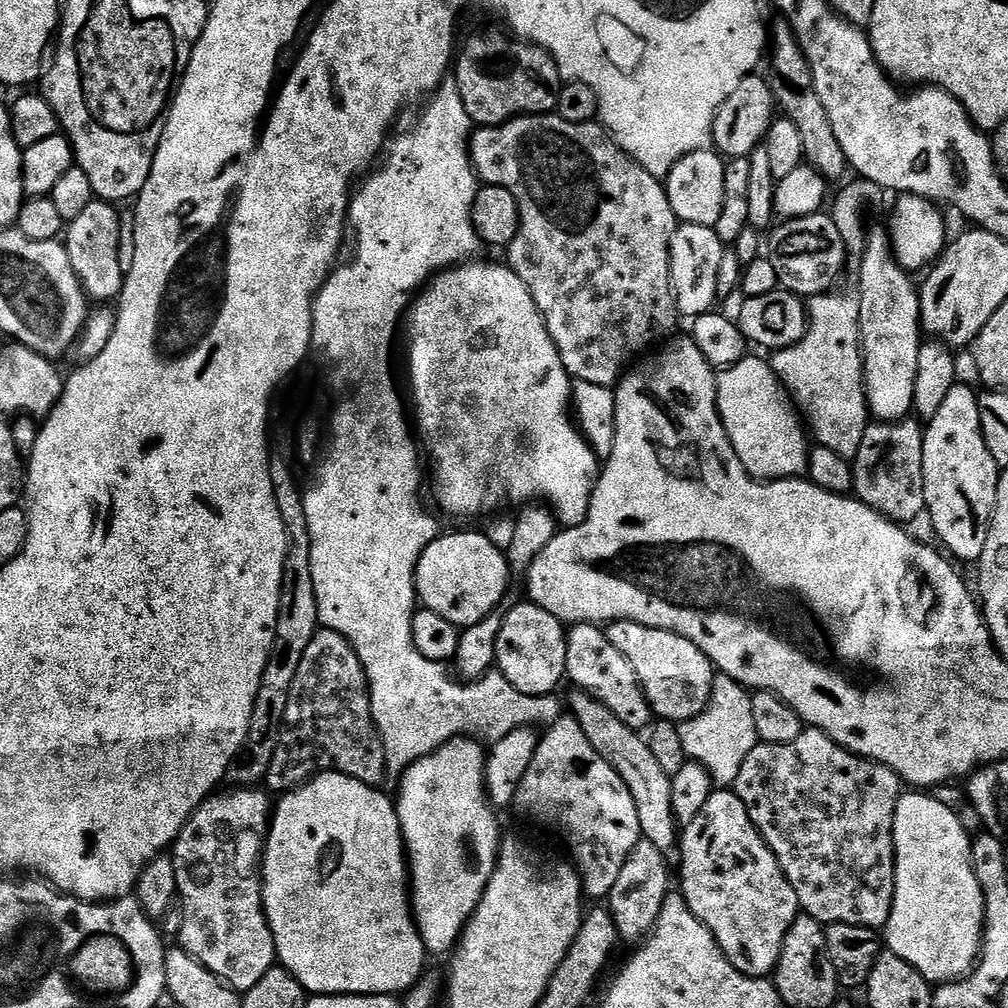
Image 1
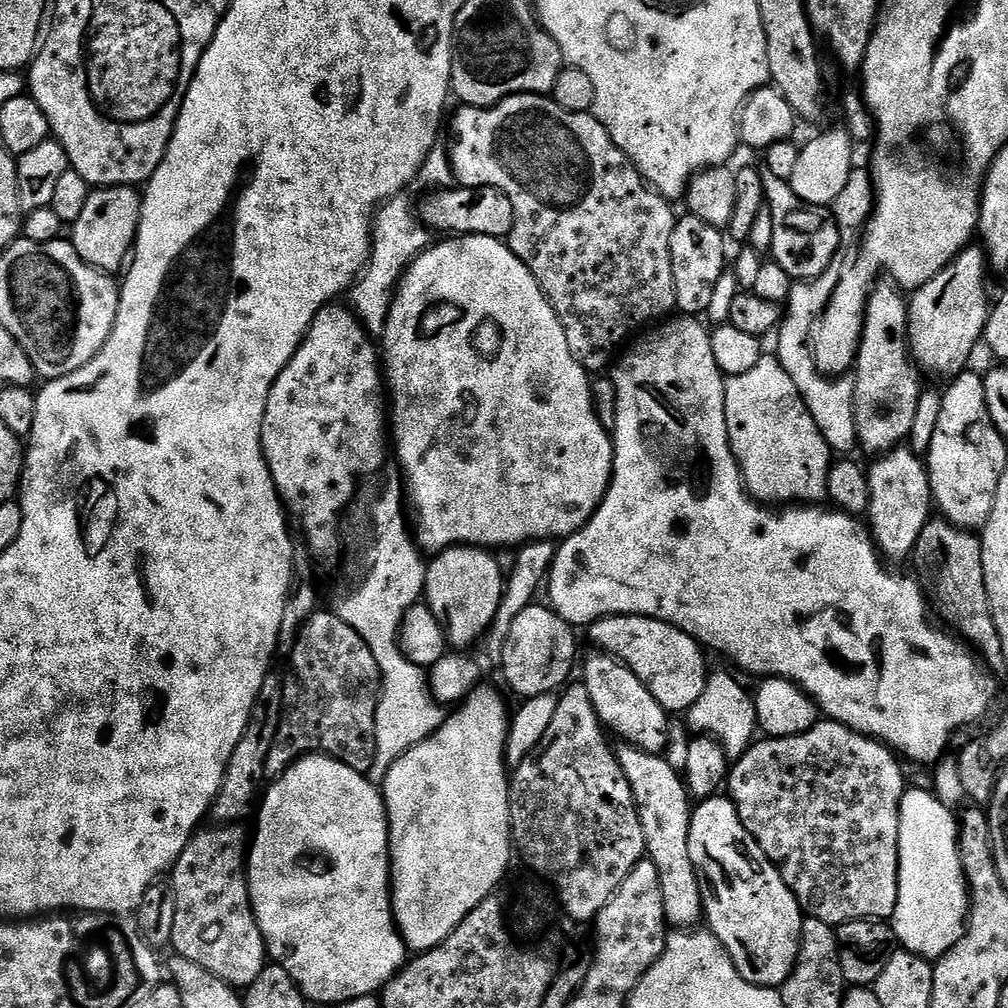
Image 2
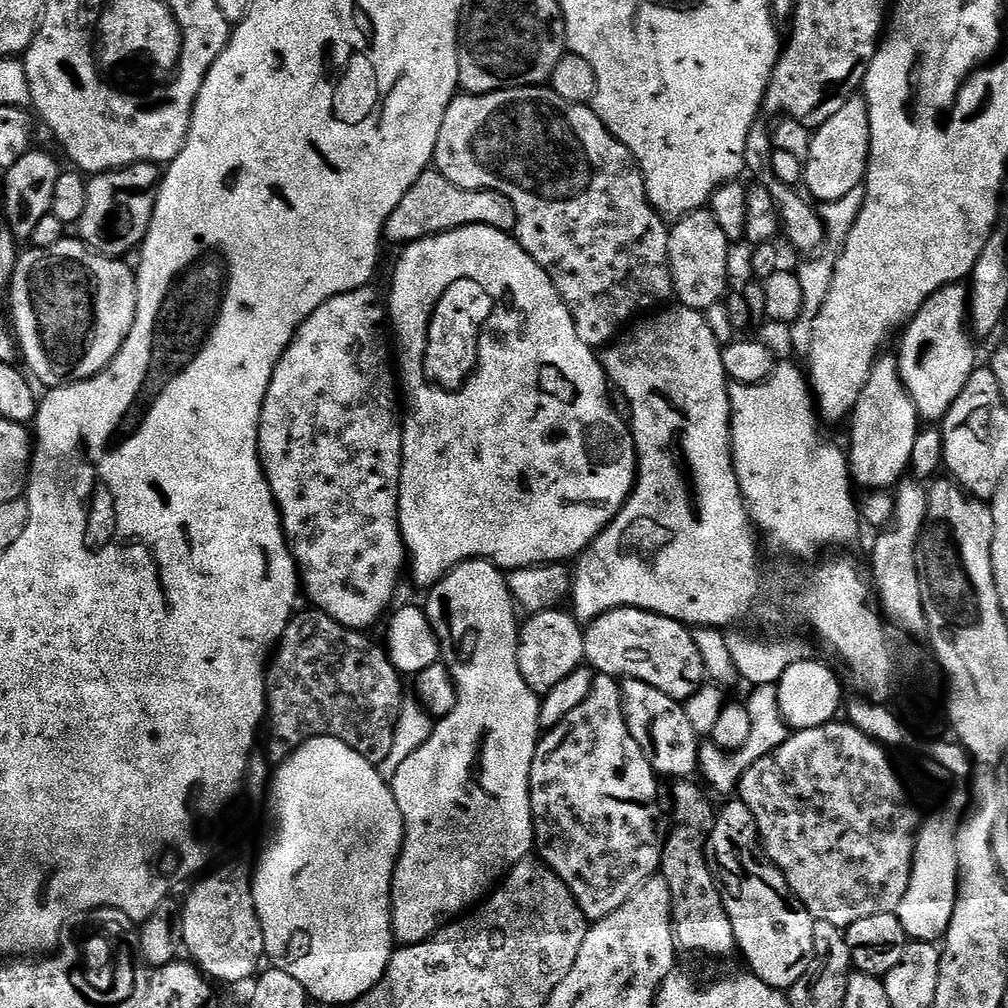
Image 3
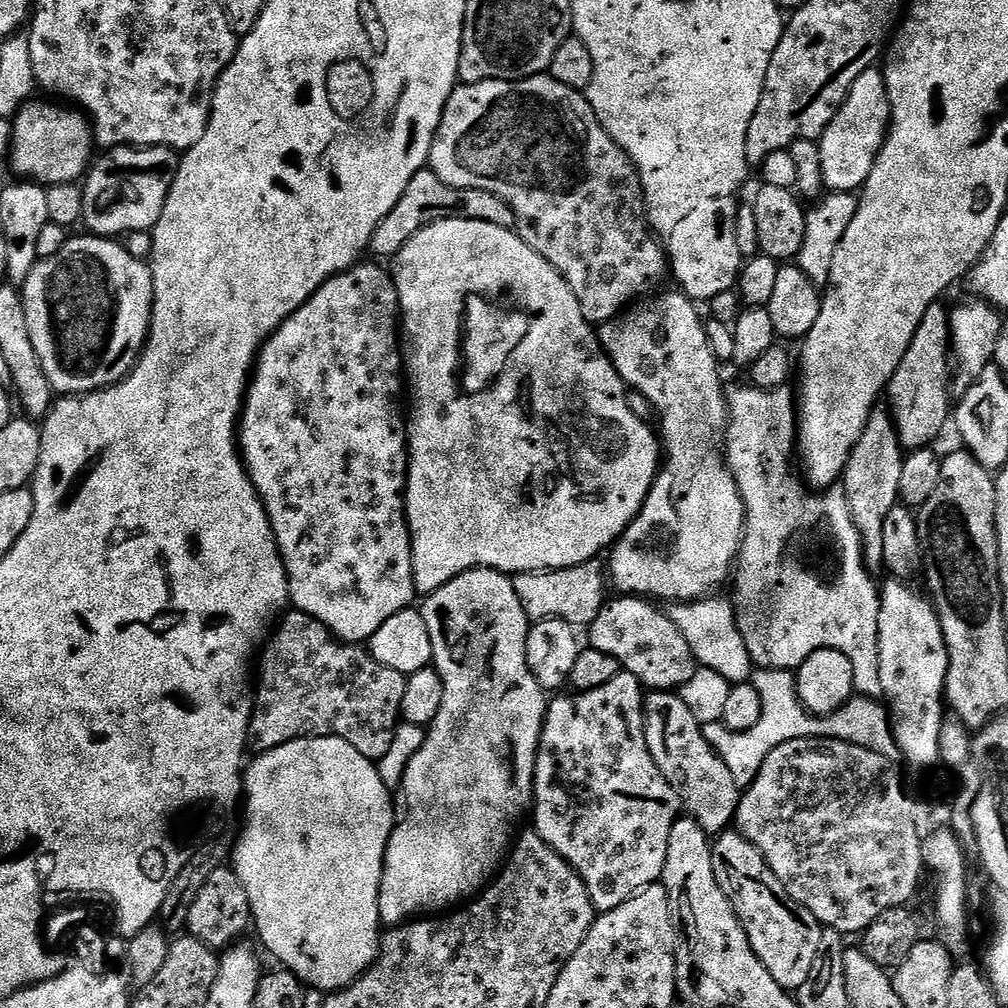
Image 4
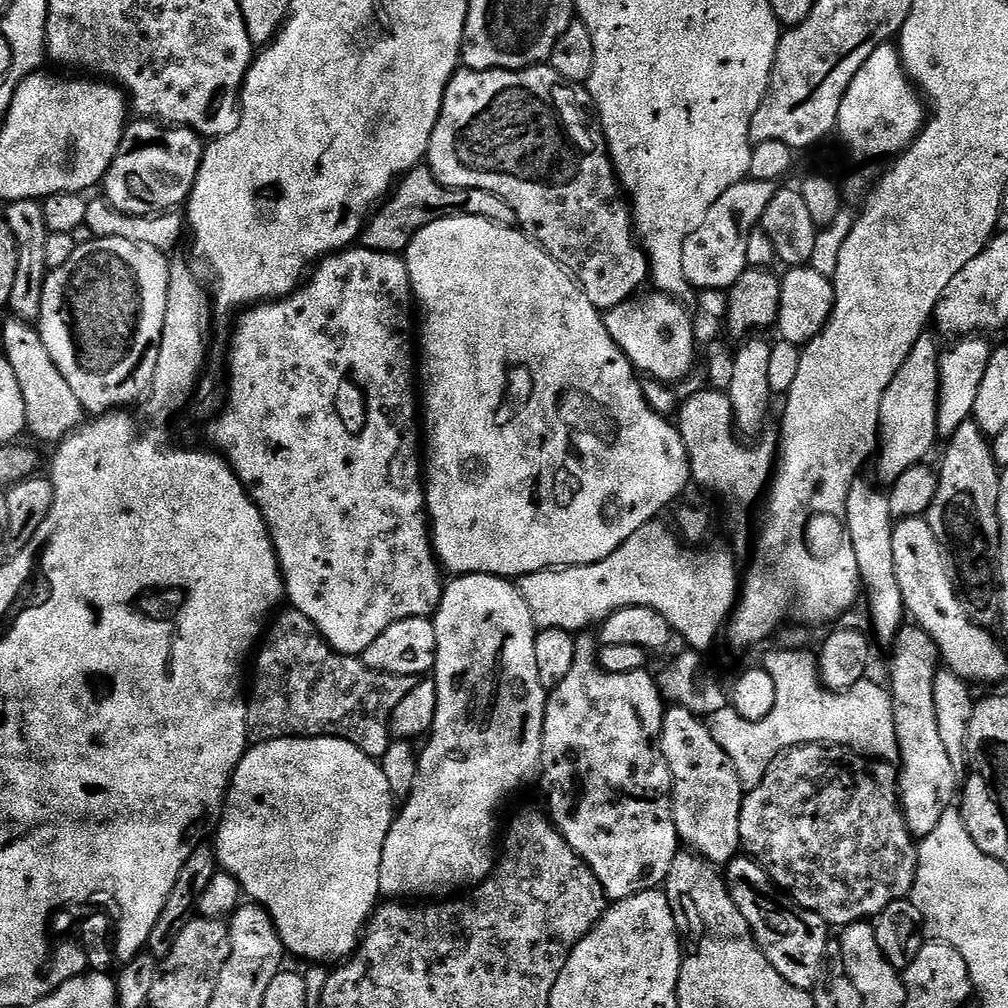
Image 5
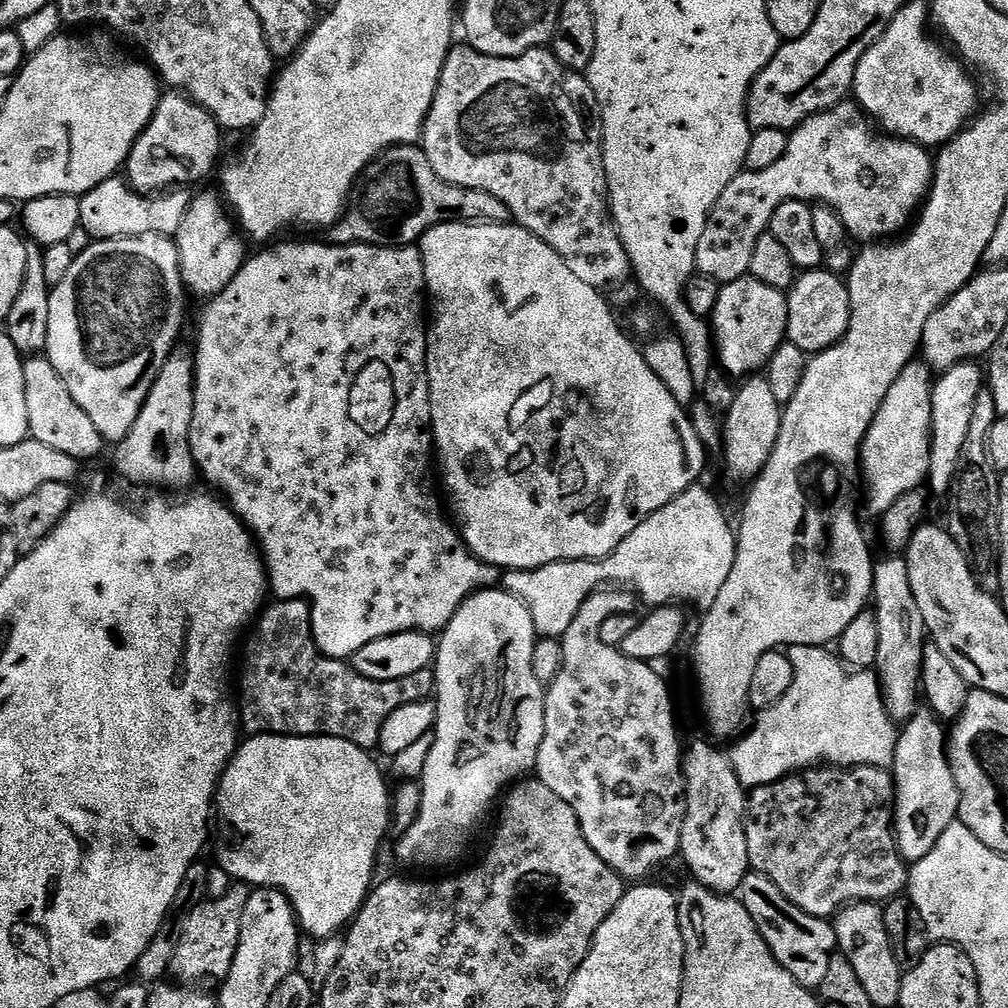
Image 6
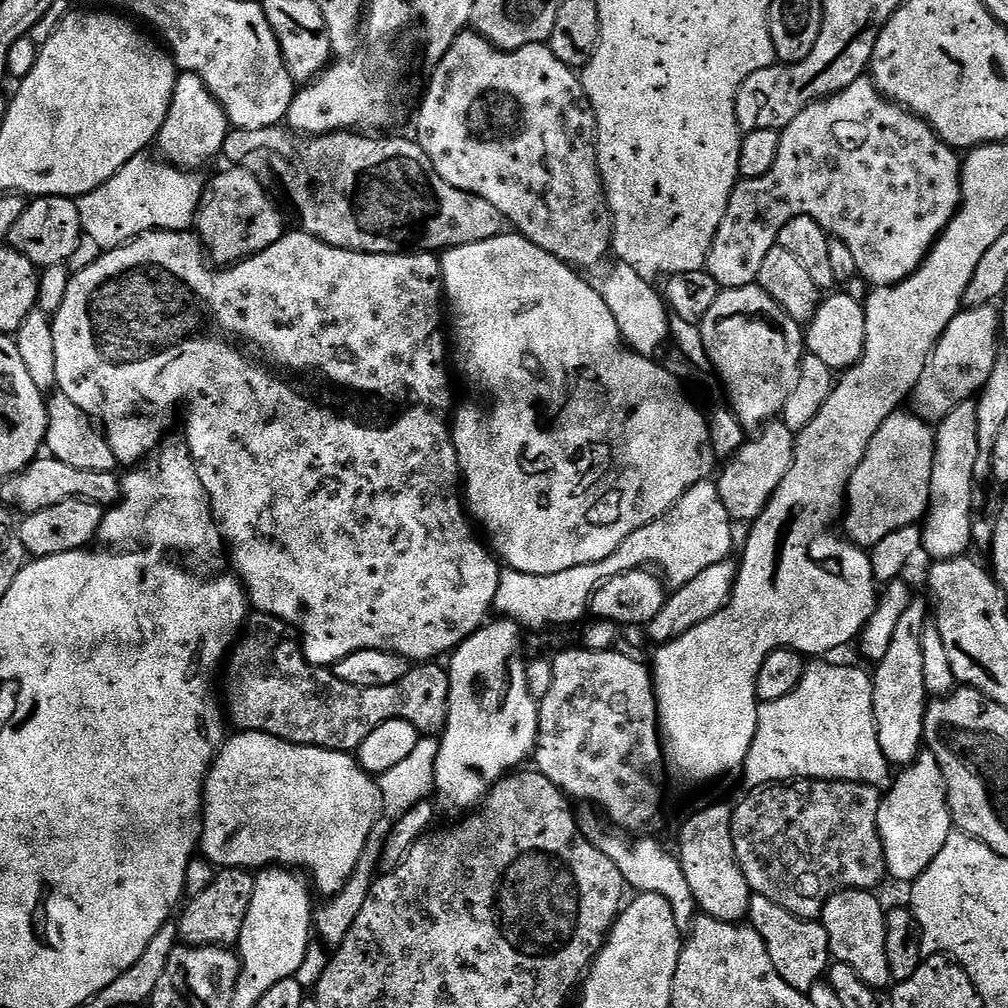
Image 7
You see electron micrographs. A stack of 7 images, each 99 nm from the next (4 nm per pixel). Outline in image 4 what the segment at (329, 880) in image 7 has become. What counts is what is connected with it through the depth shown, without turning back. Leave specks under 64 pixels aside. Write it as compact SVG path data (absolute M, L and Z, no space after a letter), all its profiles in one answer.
M314 736L303 740L291 740L269 752L261 752L256 761L247 765L244 773L244 796L248 800L248 821L244 824L244 833L239 833L230 864L238 874L242 886L246 886L246 898L250 898L252 924L254 932L260 935L264 948L277 960L281 969L293 972L300 983L309 989L319 989L331 994L352 984L372 964L380 954L382 925L380 922L380 883L384 877L384 855L388 849L388 840L392 829L398 823L396 808L392 805L393 793L384 785L379 767L367 760L350 742L337 736Z

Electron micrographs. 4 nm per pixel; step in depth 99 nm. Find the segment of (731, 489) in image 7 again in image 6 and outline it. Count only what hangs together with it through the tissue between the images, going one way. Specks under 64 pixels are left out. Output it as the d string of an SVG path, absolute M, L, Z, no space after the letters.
M748 378L735 389L733 405L722 420L722 453L728 468L740 480L755 481L770 462L780 437L782 406L770 391L767 378Z

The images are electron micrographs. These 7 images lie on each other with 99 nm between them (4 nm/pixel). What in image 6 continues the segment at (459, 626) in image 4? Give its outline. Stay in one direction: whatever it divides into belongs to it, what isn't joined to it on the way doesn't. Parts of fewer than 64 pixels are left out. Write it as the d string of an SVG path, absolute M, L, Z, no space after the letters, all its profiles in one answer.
M496 586L473 592L439 633L434 661L436 737L418 779L422 788L420 813L410 830L397 839L400 841L396 844L396 856L402 863L416 868L440 868L454 863L468 844L468 831L487 814L496 795L535 769L544 737L546 695L545 685L534 674L537 643L530 610L511 592Z

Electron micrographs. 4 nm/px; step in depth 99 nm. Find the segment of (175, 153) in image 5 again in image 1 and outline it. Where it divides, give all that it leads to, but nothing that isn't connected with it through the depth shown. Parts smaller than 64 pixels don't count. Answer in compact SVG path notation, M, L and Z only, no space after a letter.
M93 198L90 206L86 206L86 210L82 210L82 214L71 220L66 228L70 266L74 266L74 274L78 276L78 282L92 302L115 301L124 289L126 273L122 270L122 262L118 262L121 213L116 212L116 208L115 203Z

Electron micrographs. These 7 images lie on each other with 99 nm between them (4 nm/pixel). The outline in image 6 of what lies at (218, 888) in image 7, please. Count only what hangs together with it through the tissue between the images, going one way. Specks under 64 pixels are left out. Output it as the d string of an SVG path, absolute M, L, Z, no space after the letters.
M233 883L228 892L217 900L204 898L183 917L181 936L177 940L176 955L172 959L170 976L184 986L200 986L203 980L223 981L227 976L242 934L242 914L246 910L249 885Z

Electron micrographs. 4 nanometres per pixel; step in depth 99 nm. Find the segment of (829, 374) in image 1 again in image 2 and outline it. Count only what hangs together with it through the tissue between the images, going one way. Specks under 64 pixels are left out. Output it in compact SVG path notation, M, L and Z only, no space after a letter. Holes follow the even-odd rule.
M833 262L818 278L793 283L786 301L787 311L783 313L778 335L775 337L777 340L774 349L776 359L784 367L786 374L790 374L794 386L798 386L798 394L802 394L802 402L806 402L806 410L810 410L814 422L818 422L818 430L822 438L826 438L826 442L836 454L851 453L848 451L852 447L855 449L858 444L854 402L856 381L848 374L833 378L818 370L816 355L812 352L812 327L817 316L823 312L834 292L838 290L844 269L843 263ZM788 308L792 312L788 312Z

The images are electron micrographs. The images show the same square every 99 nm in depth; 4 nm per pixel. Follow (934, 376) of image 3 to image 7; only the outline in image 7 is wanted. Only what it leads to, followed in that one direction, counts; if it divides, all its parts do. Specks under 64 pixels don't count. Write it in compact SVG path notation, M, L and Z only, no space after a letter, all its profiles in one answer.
M898 410L878 426L878 434L870 438L870 446L862 458L860 465L852 471L852 477L848 483L848 499L846 511L842 517L842 528L847 539L861 548L870 550L886 534L894 534L894 530L900 530L902 526L920 524L928 515L932 503L932 471L934 470L934 458L936 457L936 434L933 425L925 417L915 411L904 412Z

